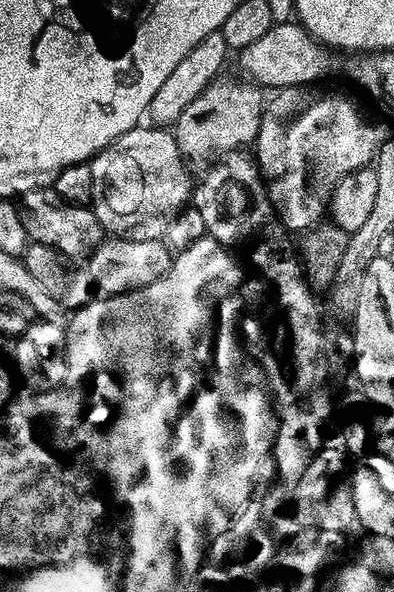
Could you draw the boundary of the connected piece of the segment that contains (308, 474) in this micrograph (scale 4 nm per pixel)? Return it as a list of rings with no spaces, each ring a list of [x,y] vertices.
[[[321,447],[314,459],[310,459],[310,467],[306,467],[301,481],[298,482],[298,491],[294,491],[290,505],[291,508],[296,508],[296,517],[303,528],[341,533],[357,524],[352,482],[349,477],[350,464],[348,465],[349,458],[343,448],[328,448]]]

